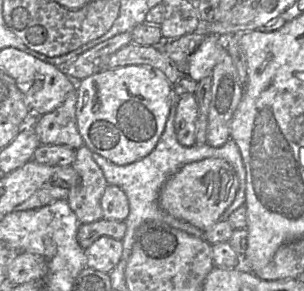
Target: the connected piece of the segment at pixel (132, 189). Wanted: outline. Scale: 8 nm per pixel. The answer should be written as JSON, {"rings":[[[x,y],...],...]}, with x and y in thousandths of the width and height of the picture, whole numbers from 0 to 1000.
{"rings":[[[586,333],[566,347],[559,371],[559,388],[549,405],[539,450],[507,509],[507,515],[477,536],[474,543],[438,557],[421,567],[382,567],[359,550],[345,546],[319,526],[306,526],[303,540],[319,567],[336,584],[342,608],[355,632],[388,639],[418,674],[424,694],[424,739],[408,759],[414,770],[414,801],[405,821],[398,825],[405,842],[401,887],[424,890],[428,863],[441,835],[441,808],[454,780],[477,759],[520,759],[536,763],[569,784],[599,790],[632,811],[651,818],[671,818],[671,797],[648,780],[628,773],[618,763],[582,753],[523,708],[523,667],[530,646],[543,625],[586,591],[605,567],[645,553],[658,553],[678,543],[720,543],[740,550],[763,577],[773,584],[783,608],[783,660],[763,701],[747,715],[747,722],[730,739],[737,756],[747,756],[750,746],[789,708],[806,701],[806,656],[809,656],[809,584],[799,564],[796,536],[786,519],[776,491],[753,478],[727,505],[697,505],[681,491],[668,498],[638,498],[628,505],[605,505],[589,495],[576,436],[572,436],[572,405],[582,371]]]}

